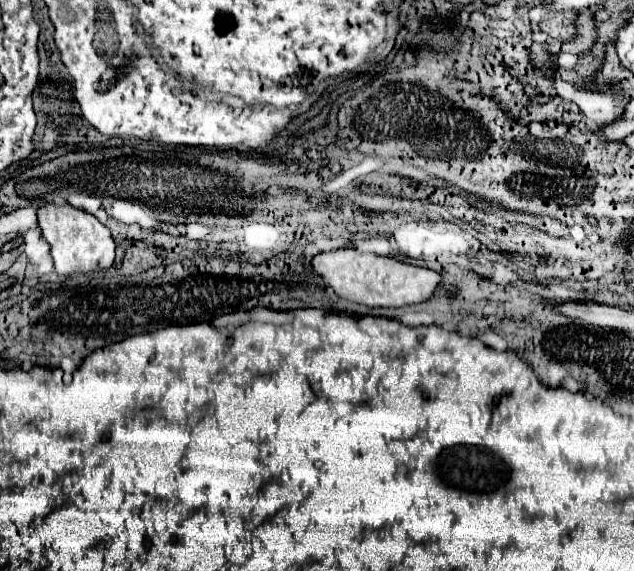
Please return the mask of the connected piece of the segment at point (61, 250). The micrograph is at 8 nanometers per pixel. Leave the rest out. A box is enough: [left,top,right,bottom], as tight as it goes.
[37,204,115,276]

